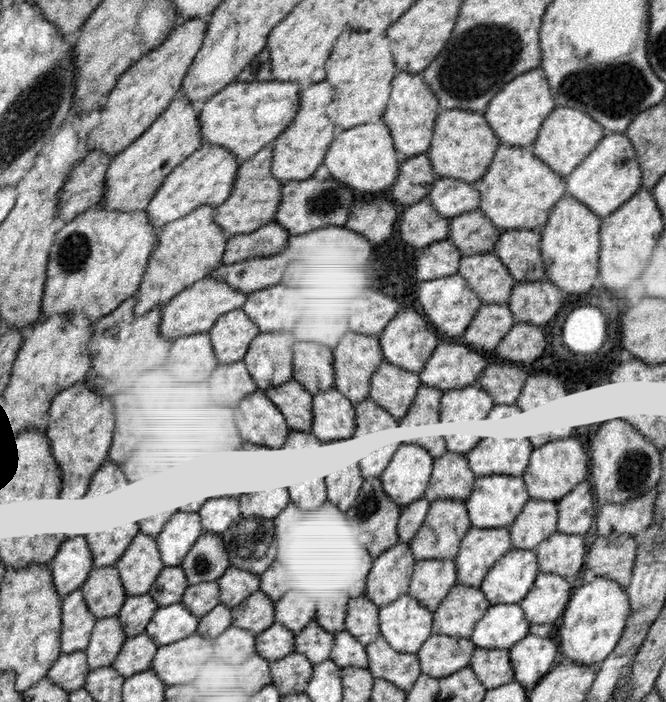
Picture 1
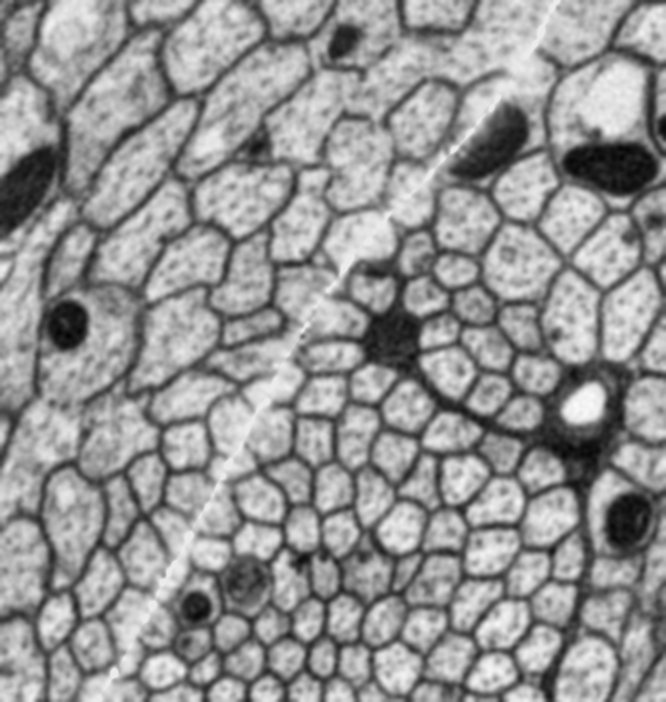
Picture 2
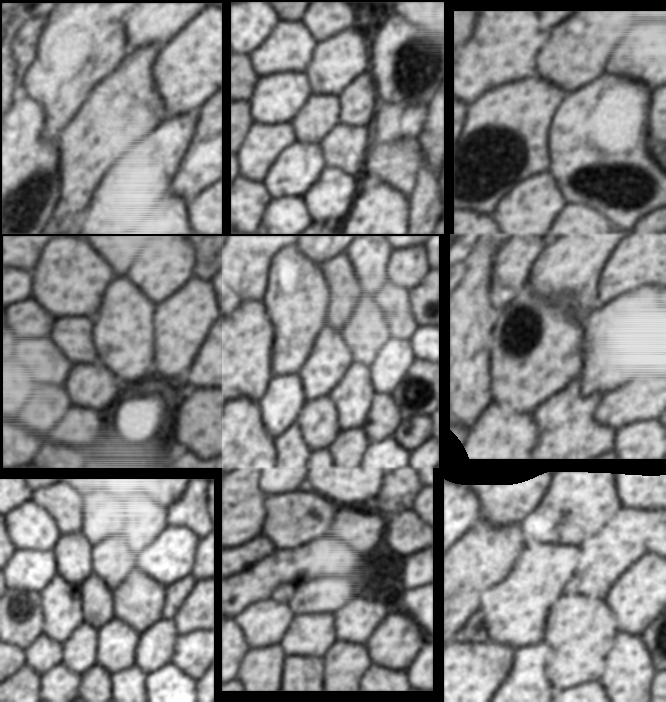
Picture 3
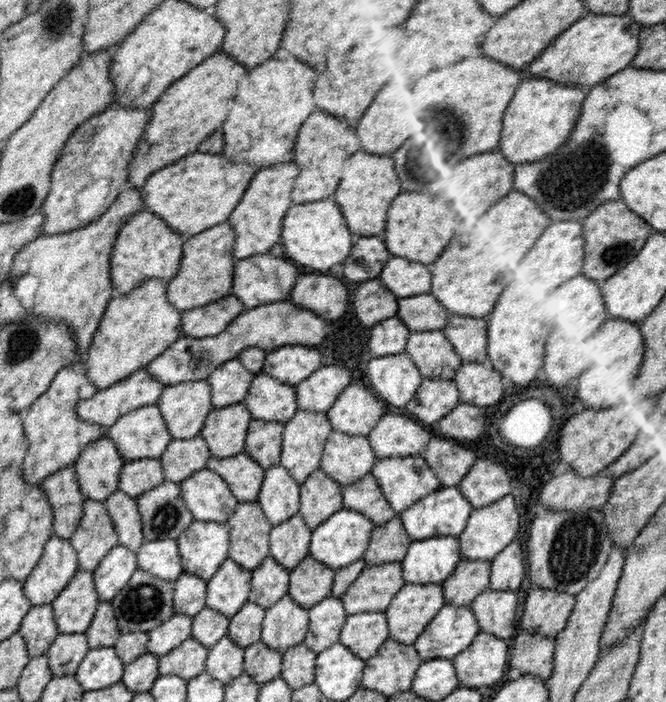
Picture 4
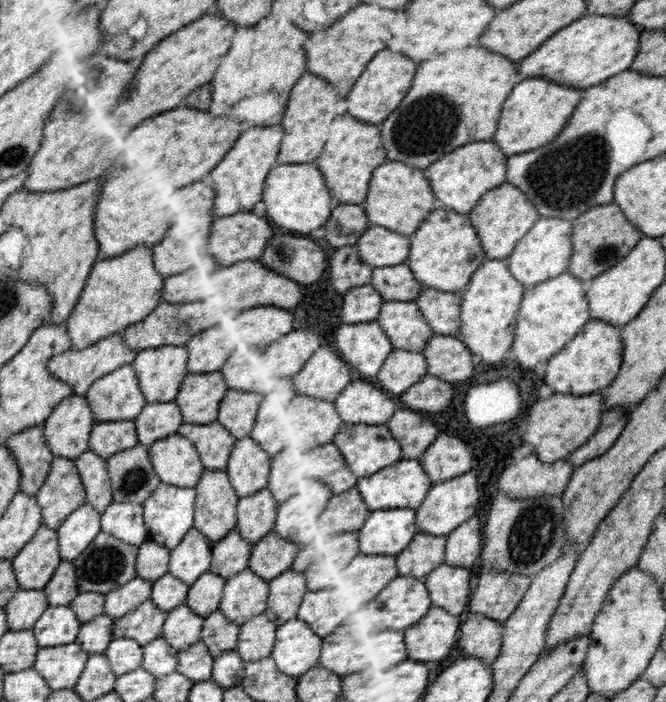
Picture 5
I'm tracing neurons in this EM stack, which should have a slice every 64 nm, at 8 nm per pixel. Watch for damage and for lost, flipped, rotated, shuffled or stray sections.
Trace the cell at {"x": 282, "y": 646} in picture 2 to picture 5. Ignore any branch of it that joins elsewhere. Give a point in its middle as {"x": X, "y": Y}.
{"x": 183, "y": 628}

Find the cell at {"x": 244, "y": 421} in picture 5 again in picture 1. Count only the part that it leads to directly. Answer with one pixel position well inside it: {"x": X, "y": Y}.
{"x": 314, "y": 363}

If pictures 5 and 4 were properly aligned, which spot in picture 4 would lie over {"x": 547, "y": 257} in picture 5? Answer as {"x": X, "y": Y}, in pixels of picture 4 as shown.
{"x": 555, "y": 264}

